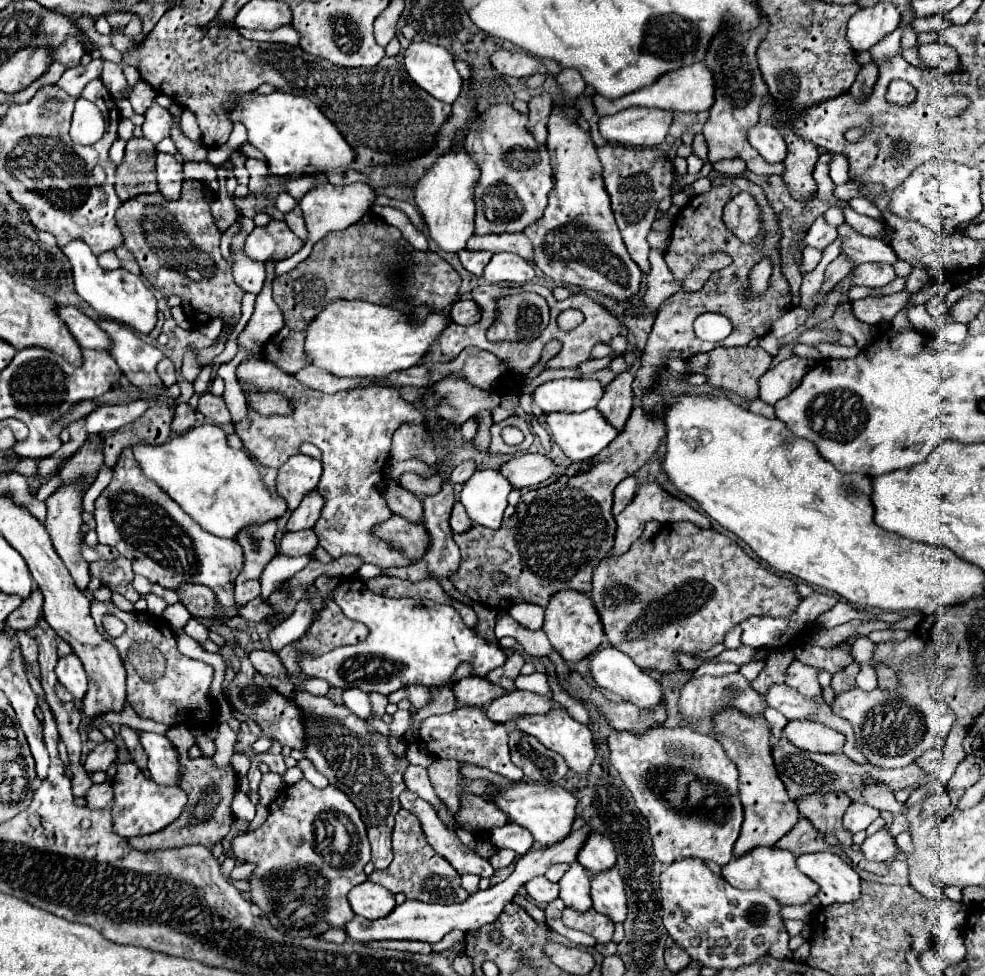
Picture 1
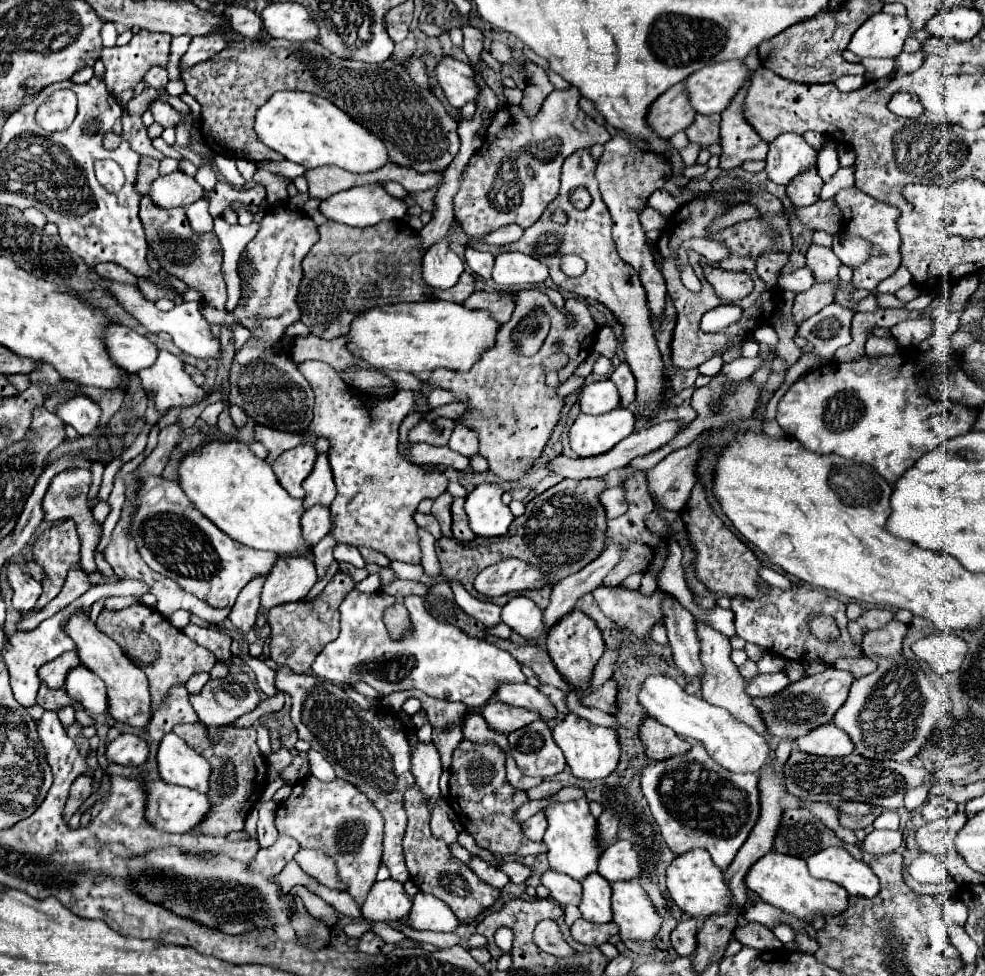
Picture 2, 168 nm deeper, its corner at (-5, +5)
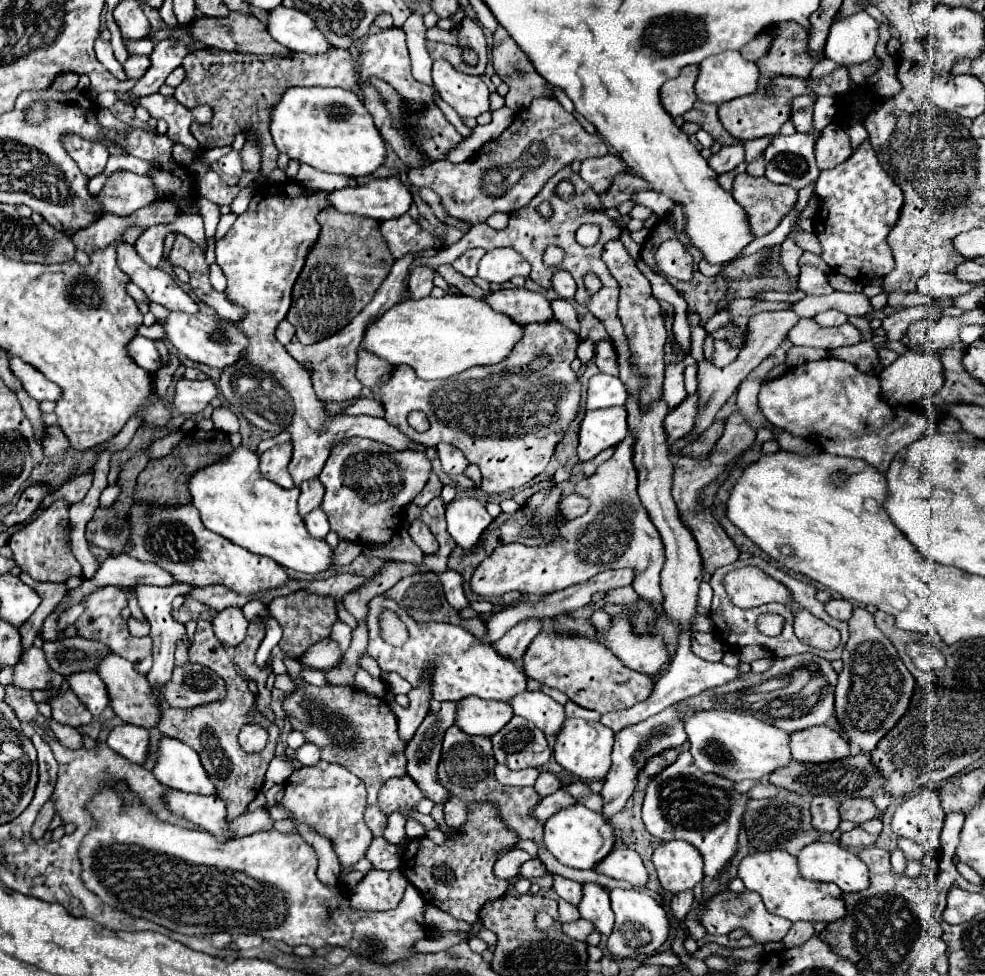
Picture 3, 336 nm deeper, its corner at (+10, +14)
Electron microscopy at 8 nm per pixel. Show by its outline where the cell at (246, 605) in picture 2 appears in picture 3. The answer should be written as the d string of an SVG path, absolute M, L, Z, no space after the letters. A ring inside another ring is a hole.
M228 606L216 614L216 618L212 620L212 626L214 626L214 634L220 642L238 646L246 636L248 620L244 618L244 614L238 606Z

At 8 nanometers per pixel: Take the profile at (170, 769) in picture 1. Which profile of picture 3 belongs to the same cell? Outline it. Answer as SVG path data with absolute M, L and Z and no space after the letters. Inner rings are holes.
M160 738L158 758L152 768L152 774L160 784L168 788L194 794L216 794L216 788L204 772L198 754L188 744L176 738Z

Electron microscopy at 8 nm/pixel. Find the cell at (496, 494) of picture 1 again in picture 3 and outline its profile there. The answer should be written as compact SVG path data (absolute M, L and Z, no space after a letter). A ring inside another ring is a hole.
M474 496L454 498L446 504L446 522L448 532L460 548L472 548L484 528L492 522L492 516L486 512L484 504Z

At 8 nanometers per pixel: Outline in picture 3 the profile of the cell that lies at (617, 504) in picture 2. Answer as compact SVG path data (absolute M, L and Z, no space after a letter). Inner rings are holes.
M576 492L564 496L560 502L560 508L564 510L564 518L568 518L568 520L582 516L588 510L588 506L590 506L590 500L582 494L576 494Z

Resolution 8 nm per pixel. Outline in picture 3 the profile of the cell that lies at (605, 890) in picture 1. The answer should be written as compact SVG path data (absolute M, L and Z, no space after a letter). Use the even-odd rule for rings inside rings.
M614 888L610 890L610 902L612 910L616 914L614 930L608 936L608 950L616 958L642 958L642 956L652 956L668 938L670 932L670 922L666 910L646 894L644 890L624 890L624 888Z

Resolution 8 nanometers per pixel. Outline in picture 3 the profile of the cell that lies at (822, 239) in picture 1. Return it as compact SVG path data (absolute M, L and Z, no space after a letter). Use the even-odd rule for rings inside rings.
M810 264L800 266L800 280L798 280L798 288L806 294L830 294L834 292L834 288L828 284L828 276L820 270L814 268Z

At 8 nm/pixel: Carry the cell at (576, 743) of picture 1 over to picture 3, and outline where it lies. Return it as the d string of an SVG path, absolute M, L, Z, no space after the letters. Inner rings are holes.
M566 718L562 724L562 730L556 736L554 758L564 770L576 774L582 780L604 780L604 776L610 768L612 744L614 744L614 732L606 726L602 726L600 722Z

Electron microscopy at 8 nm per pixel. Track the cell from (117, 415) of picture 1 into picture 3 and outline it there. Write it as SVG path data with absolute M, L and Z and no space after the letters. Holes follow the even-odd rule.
M12 356L10 358L10 370L22 380L24 390L38 402L52 400L58 402L62 398L62 388L54 382L50 382L42 372L38 372L34 366L22 362L20 358Z

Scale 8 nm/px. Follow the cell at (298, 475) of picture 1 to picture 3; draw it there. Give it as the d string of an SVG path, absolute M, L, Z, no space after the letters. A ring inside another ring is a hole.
M282 442L282 444L276 444L274 448L266 450L262 456L260 456L260 470L262 474L276 482L278 486L282 488L292 488L292 478L288 474L288 464L290 464L290 458L292 458L292 442Z

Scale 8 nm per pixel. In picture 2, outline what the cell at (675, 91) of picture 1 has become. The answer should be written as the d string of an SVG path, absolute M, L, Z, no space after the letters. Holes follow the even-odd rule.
M723 61L707 65L685 79L689 101L697 109L697 113L723 113L737 91L745 87L749 77L751 69L743 61Z

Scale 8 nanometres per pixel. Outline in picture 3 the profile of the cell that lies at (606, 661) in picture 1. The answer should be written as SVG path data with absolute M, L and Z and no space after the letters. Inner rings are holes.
M682 702L678 704L678 716L684 722L684 730L688 734L690 752L700 770L740 782L744 778L766 778L774 768L788 764L788 732L776 730L752 714L738 714L730 710L702 710L686 706Z

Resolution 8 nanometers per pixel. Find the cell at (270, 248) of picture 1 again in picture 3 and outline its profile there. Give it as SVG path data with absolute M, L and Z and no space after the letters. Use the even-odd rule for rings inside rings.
M290 180L284 184L262 184L258 186L252 196L252 202L248 206L248 210L244 214L240 214L236 218L236 222L232 224L232 228L226 232L226 236L222 240L216 242L216 264L222 268L228 286L226 286L226 296L234 306L244 308L244 318L236 322L236 326L240 326L240 330L246 336L246 352L244 356L222 368L220 372L220 380L218 380L218 390L222 392L222 396L226 398L226 402L230 406L238 406L238 410L242 412L242 416L262 428L262 430L288 430L292 434L292 444L294 444L294 454L292 454L292 462L288 466L290 476L294 478L294 486L300 486L306 480L316 480L322 472L322 466L330 454L330 446L332 442L338 442L340 438L350 438L350 436L362 436L362 438L370 438L376 442L382 442L394 450L410 450L416 444L404 436L398 428L394 428L392 424L388 424L384 418L374 418L374 416L330 416L324 412L324 404L316 398L312 382L310 382L310 374L286 352L286 348L276 342L275 331L278 322L282 322L286 318L286 312L290 308L290 292L292 286L304 266L304 258L308 252L308 246L312 246L312 242L318 238L320 232L320 224L316 222L316 214L328 206L326 194L322 190L308 190L304 186L300 186L298 182Z

